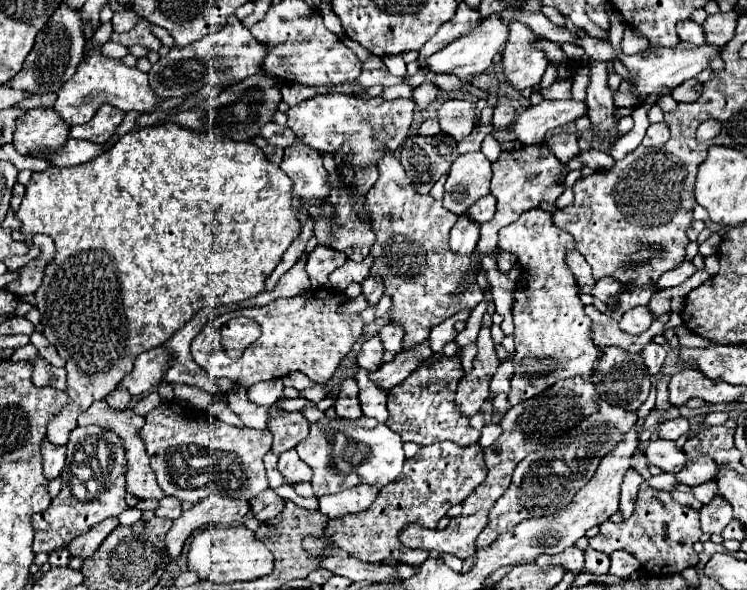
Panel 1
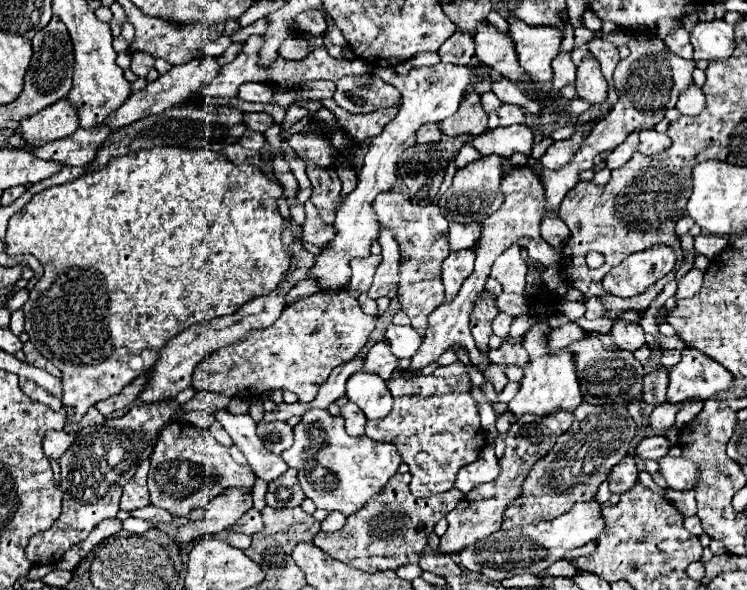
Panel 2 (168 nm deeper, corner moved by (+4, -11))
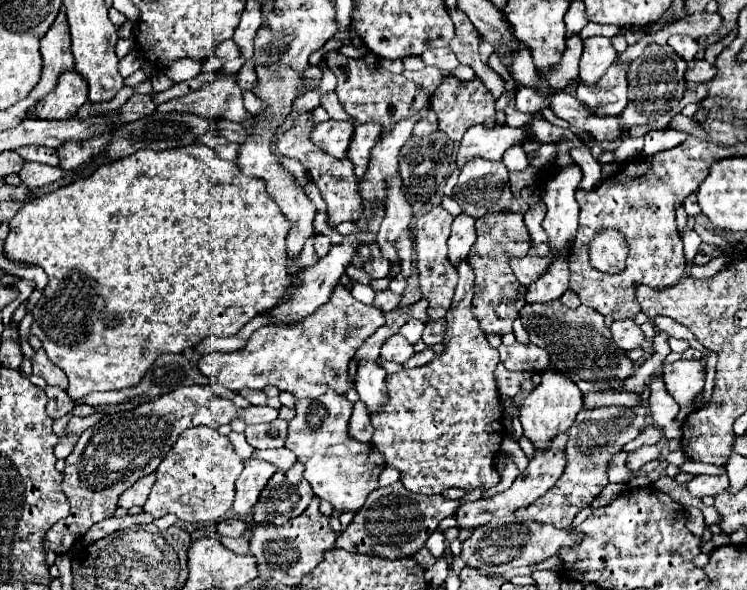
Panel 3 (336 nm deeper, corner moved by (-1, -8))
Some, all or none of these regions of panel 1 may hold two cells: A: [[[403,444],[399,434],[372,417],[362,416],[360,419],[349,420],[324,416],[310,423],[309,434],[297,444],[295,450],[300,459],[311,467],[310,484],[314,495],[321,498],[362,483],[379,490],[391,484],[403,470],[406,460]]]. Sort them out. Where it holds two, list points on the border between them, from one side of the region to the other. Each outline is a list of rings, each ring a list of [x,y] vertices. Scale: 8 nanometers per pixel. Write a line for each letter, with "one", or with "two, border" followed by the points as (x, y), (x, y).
A: one

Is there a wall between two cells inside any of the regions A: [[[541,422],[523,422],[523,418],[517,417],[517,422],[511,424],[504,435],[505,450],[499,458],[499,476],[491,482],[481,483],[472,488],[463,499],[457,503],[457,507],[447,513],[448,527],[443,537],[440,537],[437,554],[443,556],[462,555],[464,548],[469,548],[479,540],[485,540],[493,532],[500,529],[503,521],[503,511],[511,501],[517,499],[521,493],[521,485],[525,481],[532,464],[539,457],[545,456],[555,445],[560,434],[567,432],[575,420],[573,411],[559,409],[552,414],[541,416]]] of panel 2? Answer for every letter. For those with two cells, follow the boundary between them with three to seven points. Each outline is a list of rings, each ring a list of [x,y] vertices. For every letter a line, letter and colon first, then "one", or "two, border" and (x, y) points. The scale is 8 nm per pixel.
A: one

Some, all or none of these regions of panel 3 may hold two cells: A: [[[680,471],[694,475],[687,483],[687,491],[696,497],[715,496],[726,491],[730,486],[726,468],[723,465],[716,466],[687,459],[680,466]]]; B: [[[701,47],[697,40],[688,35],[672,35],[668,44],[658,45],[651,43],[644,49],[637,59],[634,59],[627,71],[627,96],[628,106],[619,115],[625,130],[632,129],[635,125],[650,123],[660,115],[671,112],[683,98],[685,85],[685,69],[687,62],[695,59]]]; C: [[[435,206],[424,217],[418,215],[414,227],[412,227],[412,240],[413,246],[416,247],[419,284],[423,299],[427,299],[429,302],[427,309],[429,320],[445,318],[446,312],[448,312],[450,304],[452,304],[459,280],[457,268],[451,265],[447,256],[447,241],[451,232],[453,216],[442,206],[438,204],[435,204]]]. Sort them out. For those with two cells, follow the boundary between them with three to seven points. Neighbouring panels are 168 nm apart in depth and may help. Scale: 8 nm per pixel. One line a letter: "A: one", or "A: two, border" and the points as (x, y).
A: two, border (725, 474), (710, 475), (697, 473), (694, 476)
B: two, border (667, 44), (677, 53), (686, 62)
C: one

